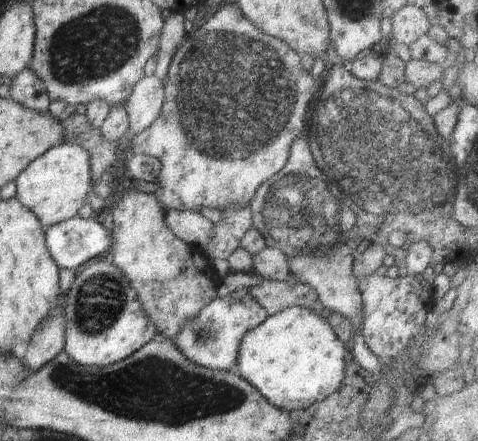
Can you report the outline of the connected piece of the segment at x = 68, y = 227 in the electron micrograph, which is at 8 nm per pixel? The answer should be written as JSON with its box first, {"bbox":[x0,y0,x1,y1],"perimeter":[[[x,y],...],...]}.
{"bbox":[43,215,113,269],"perimeter":[[[78,215],[51,227],[43,227],[46,246],[54,262],[65,269],[75,269],[90,259],[100,258],[111,250],[113,238],[96,218],[81,219]]]}

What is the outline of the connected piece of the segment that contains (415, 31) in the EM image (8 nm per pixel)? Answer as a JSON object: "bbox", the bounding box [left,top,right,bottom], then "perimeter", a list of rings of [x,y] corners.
{"bbox":[390,4,430,46],"perimeter":[[[404,4],[392,16],[390,39],[393,42],[410,46],[430,28],[427,14],[416,5]]]}

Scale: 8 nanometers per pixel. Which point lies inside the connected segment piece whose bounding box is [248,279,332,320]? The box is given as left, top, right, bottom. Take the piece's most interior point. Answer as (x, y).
(274, 296)

